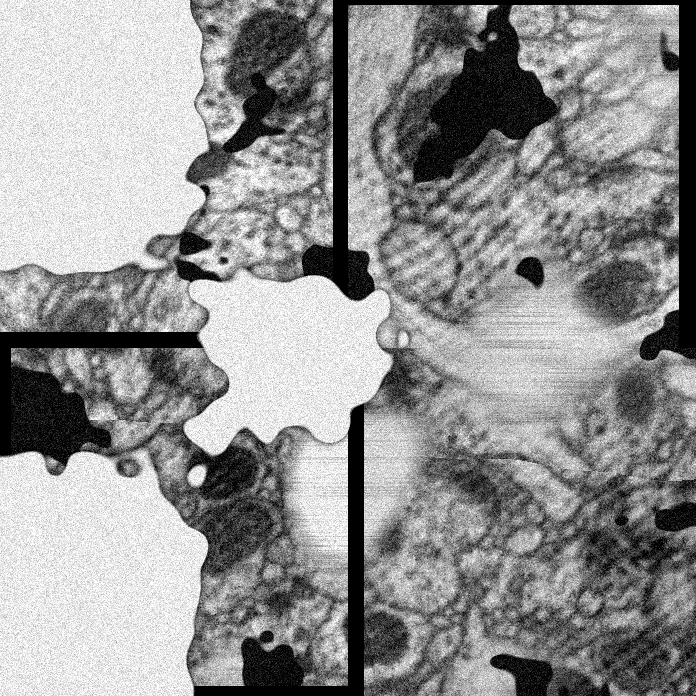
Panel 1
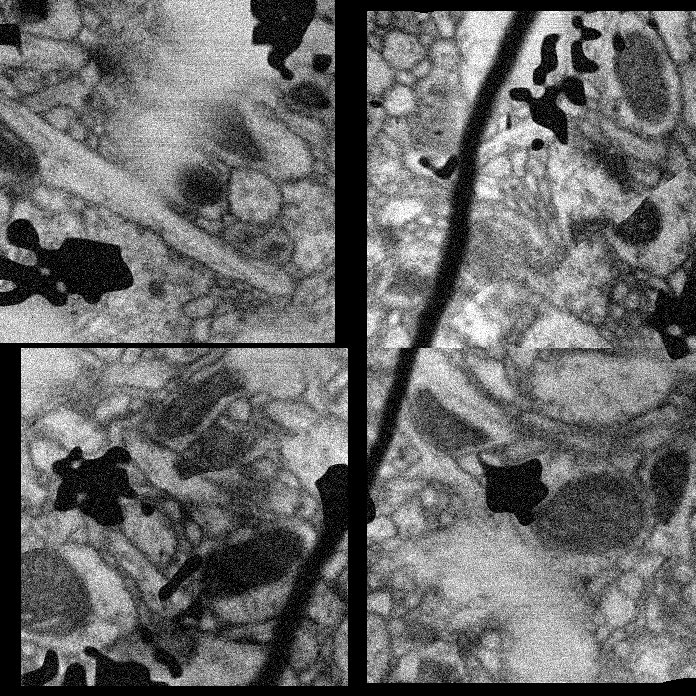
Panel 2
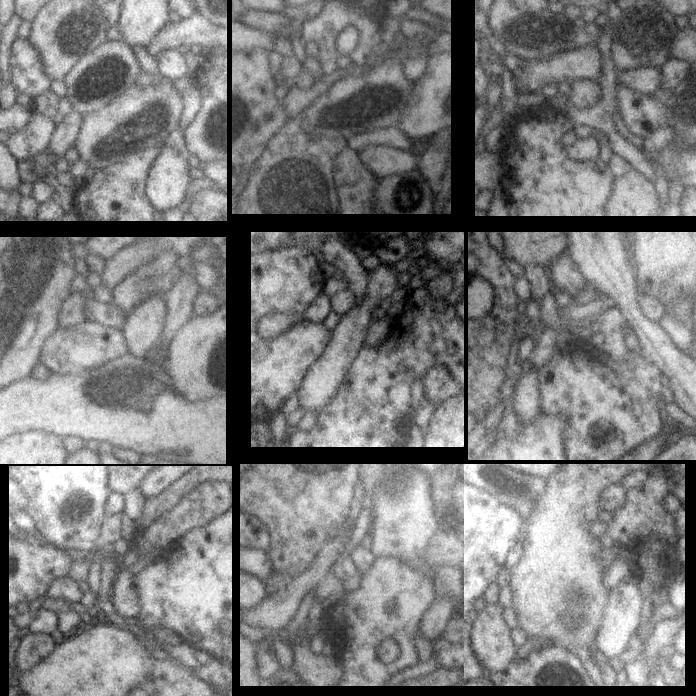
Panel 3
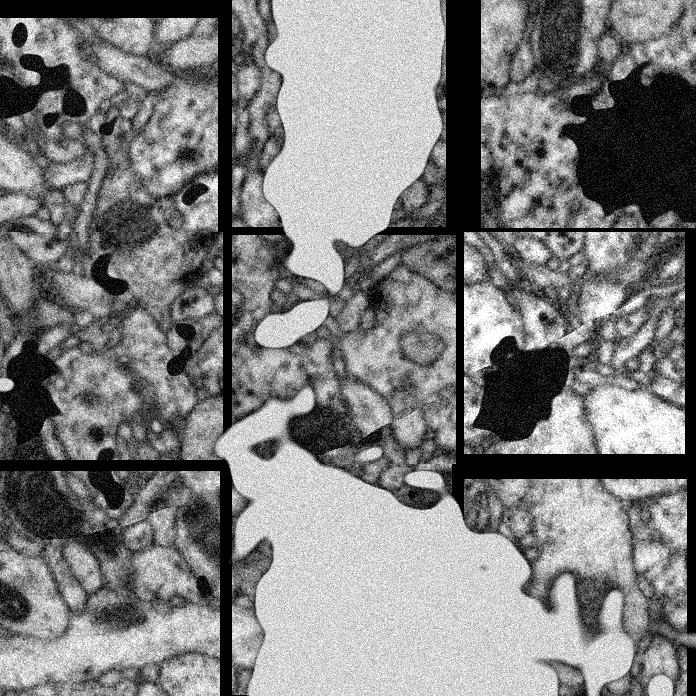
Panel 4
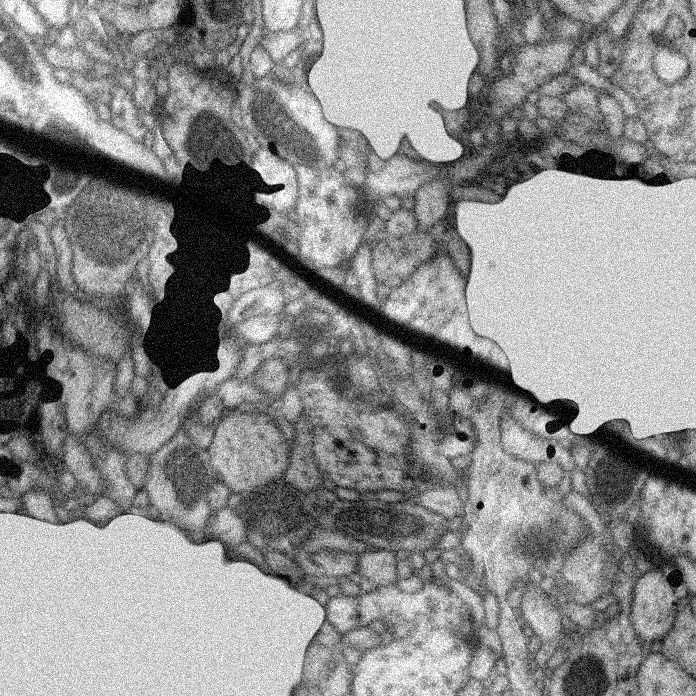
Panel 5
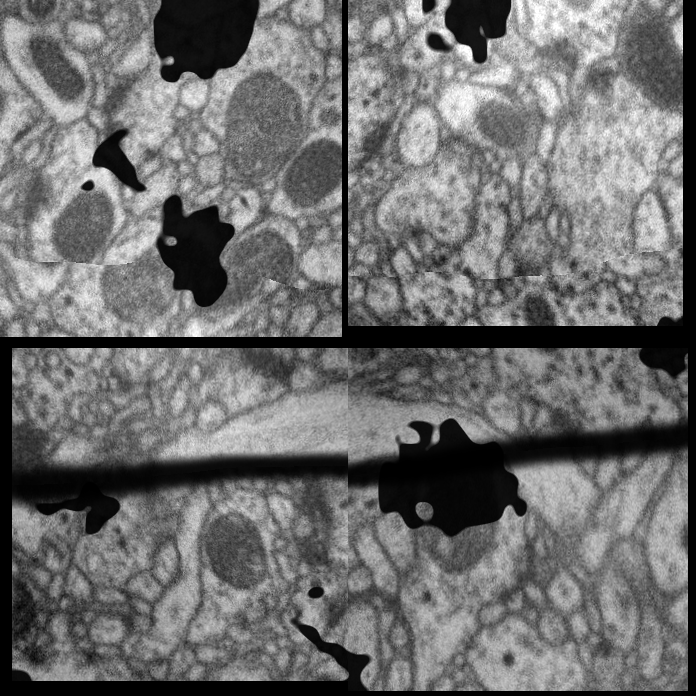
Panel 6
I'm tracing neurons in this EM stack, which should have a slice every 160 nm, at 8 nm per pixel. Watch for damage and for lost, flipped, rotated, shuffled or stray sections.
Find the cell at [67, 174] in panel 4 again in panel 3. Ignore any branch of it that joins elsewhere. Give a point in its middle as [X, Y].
[395, 138]

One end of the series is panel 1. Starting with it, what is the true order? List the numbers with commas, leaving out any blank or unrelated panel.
1, 6, 2, 5, 3, 4

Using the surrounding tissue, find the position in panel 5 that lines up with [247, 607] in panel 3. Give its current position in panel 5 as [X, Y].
[224, 380]

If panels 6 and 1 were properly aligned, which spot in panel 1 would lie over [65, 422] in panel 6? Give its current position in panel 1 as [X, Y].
[546, 552]

